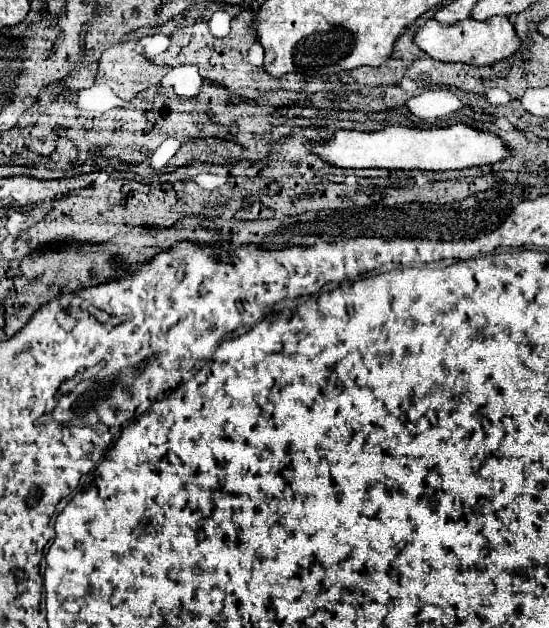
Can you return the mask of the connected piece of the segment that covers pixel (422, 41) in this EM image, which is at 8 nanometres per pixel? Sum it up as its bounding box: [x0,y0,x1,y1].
[416,17,522,65]

